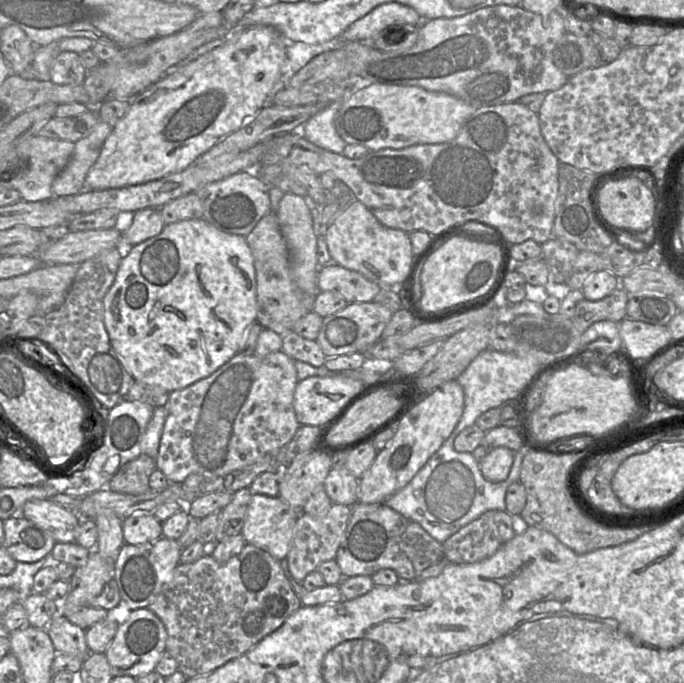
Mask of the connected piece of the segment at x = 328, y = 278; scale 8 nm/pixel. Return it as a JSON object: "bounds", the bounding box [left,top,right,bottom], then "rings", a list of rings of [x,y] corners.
{"bounds":[318,262,382,303],"rings":[[[334,262],[319,268],[318,288],[320,291],[337,293],[348,303],[372,302],[382,290],[380,285],[361,273]]]}

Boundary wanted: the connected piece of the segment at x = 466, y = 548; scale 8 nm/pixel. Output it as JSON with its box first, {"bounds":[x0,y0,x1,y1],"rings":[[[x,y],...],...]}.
{"bounds":[442,510,516,564],"rings":[[[489,510],[451,535],[442,545],[449,564],[471,564],[494,555],[516,535],[513,516],[506,510]]]}

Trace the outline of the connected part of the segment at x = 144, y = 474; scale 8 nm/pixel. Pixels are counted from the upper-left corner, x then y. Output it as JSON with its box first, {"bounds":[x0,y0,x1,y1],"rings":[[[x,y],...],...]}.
{"bounds":[103,453,156,494],"rings":[[[141,453],[123,465],[103,489],[121,494],[143,494],[150,490],[149,479],[156,468],[155,459]]]}

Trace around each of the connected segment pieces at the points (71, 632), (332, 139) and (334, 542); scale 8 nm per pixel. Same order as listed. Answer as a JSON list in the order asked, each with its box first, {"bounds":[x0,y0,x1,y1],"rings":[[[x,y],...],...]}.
[{"bounds":[46,614,90,658],"rings":[[[57,614],[48,624],[46,632],[57,653],[85,658],[90,651],[86,645],[85,630]]]},{"bounds":[300,103,347,154],"rings":[[[330,103],[311,117],[300,129],[301,134],[309,142],[336,154],[343,154],[347,145],[335,127],[335,119],[341,103]]]},{"bounds":[286,503,352,582],"rings":[[[333,503],[328,513],[323,517],[300,512],[286,558],[289,570],[297,581],[303,582],[308,574],[317,570],[321,563],[335,559],[352,514],[352,507]]]}]

